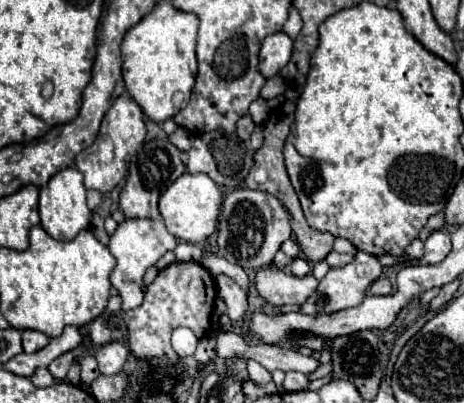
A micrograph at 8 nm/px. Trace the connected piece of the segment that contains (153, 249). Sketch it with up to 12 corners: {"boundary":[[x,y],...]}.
{"boundary":[[129,219],[111,235],[111,285],[123,311],[143,303],[143,275],[177,239],[161,219]]}

